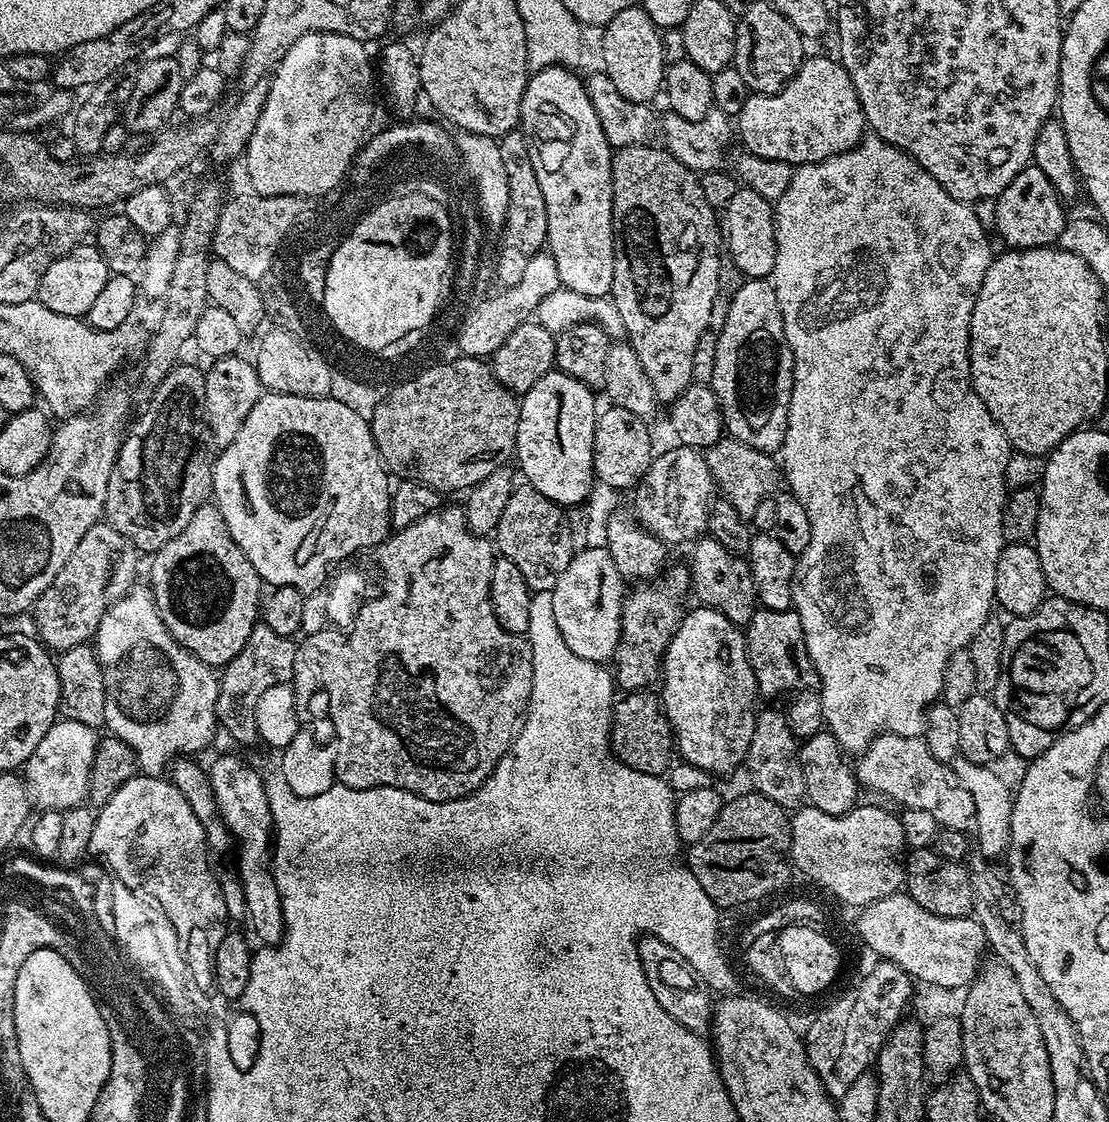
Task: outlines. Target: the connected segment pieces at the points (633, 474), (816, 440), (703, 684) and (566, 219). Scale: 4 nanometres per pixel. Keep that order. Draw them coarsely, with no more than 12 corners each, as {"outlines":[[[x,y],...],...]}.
{"outlines":[[[605,407],[594,426],[592,471],[635,489],[654,455],[649,421]],[[875,134],[799,165],[792,608],[845,753],[990,618],[989,233]],[[685,611],[658,684],[679,759],[744,763],[758,689],[745,633]],[[528,77],[519,131],[561,288],[608,296],[612,157],[583,79]]]}

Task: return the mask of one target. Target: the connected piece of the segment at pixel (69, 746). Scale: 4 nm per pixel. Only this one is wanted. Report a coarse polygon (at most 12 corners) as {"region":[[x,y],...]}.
{"region":[[62,718],[24,765],[39,809],[87,799],[97,731]]}

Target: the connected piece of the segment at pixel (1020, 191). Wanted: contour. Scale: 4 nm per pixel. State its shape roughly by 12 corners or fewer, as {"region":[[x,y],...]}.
{"region":[[1023,168],[995,199],[1009,249],[1059,241],[1065,205],[1042,170]]}

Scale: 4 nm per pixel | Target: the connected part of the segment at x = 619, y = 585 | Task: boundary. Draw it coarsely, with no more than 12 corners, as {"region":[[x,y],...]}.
{"region":[[607,547],[581,548],[551,594],[578,658],[620,641],[626,584]]}

